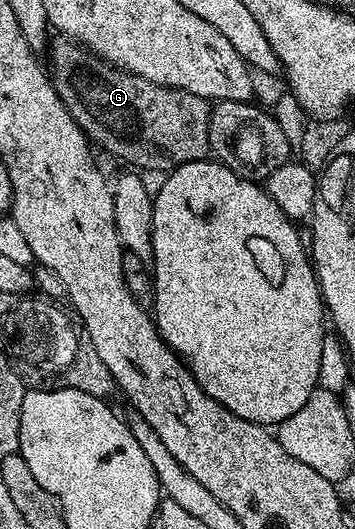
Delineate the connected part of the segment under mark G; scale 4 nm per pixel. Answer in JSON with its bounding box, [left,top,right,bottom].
[48,38,211,173]

